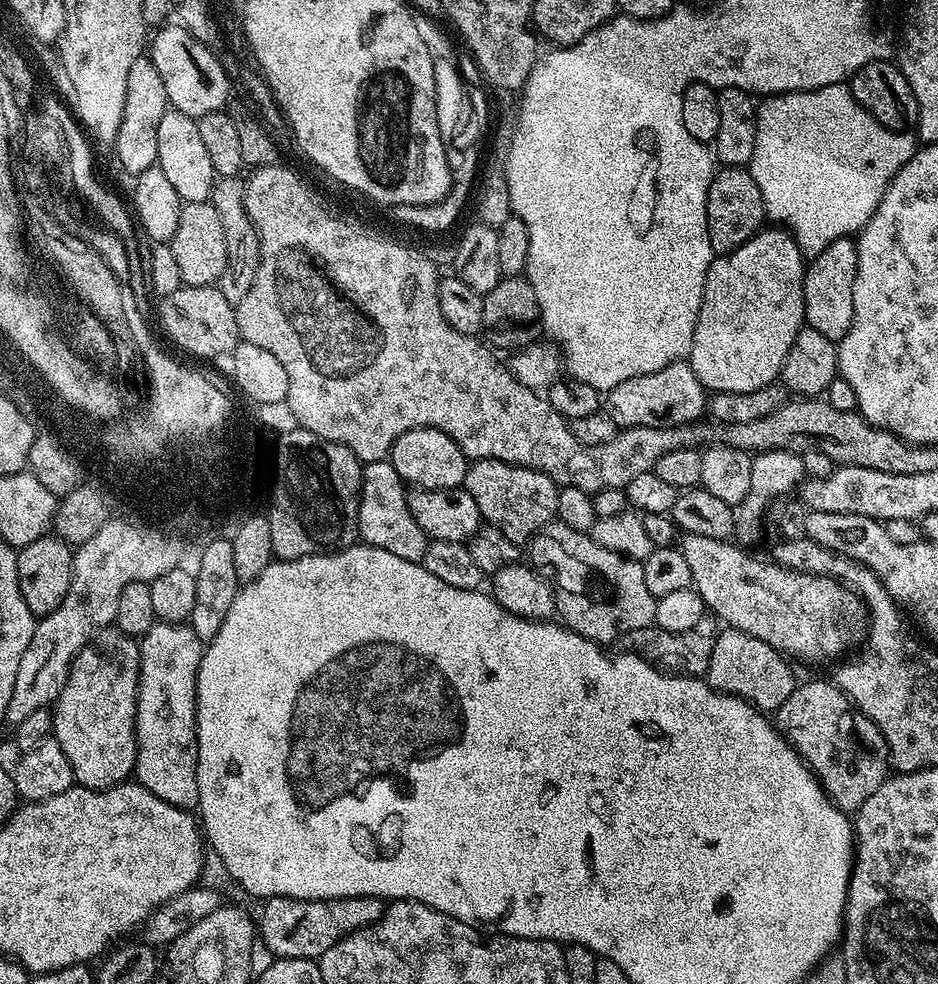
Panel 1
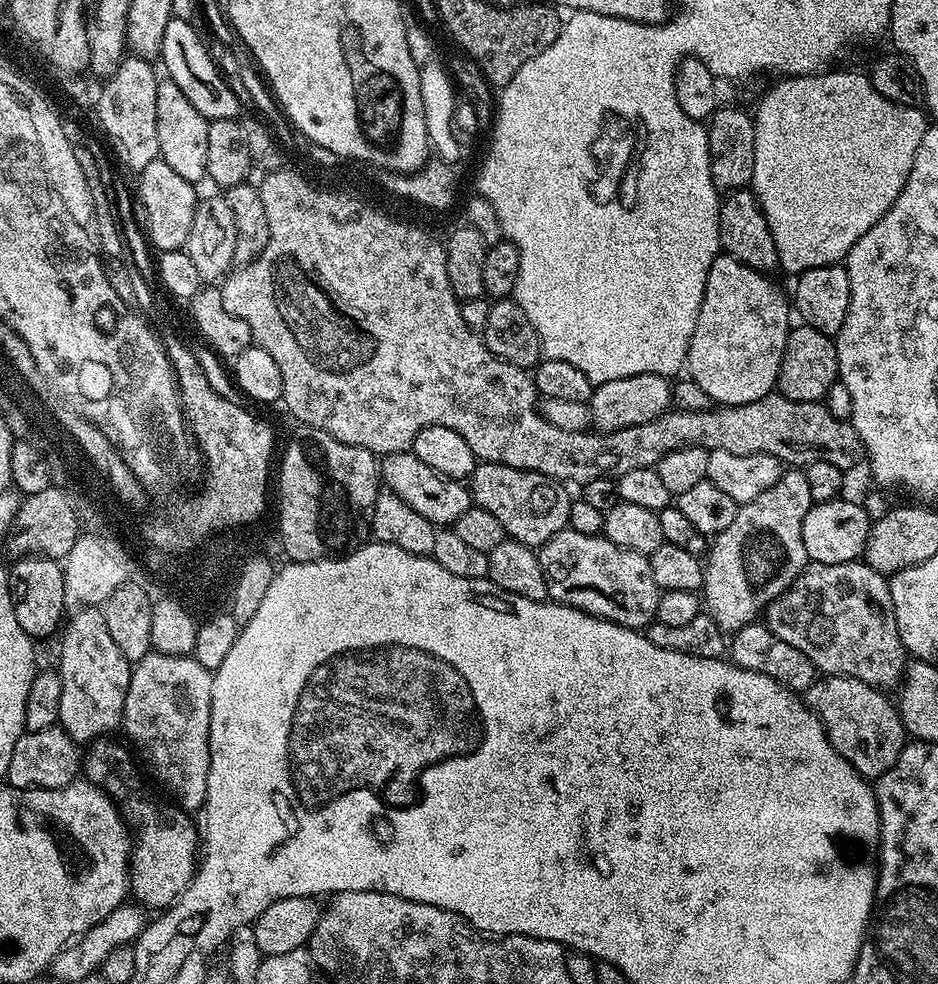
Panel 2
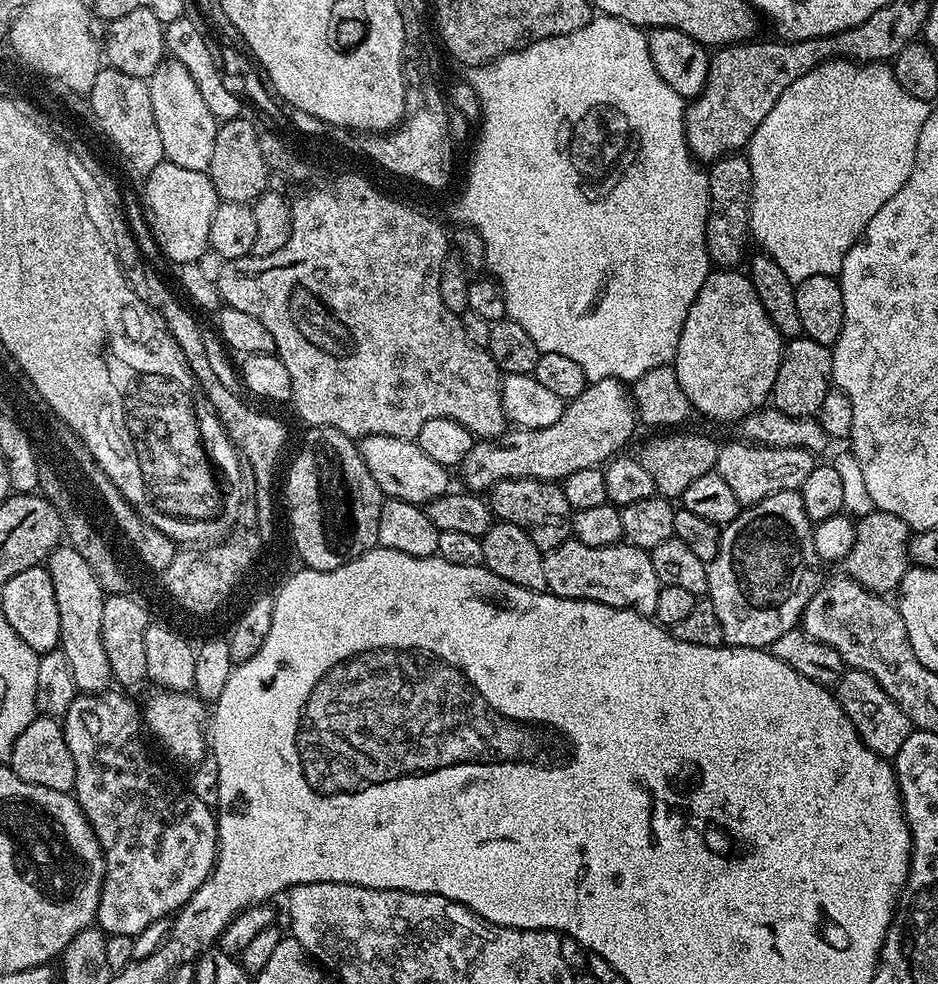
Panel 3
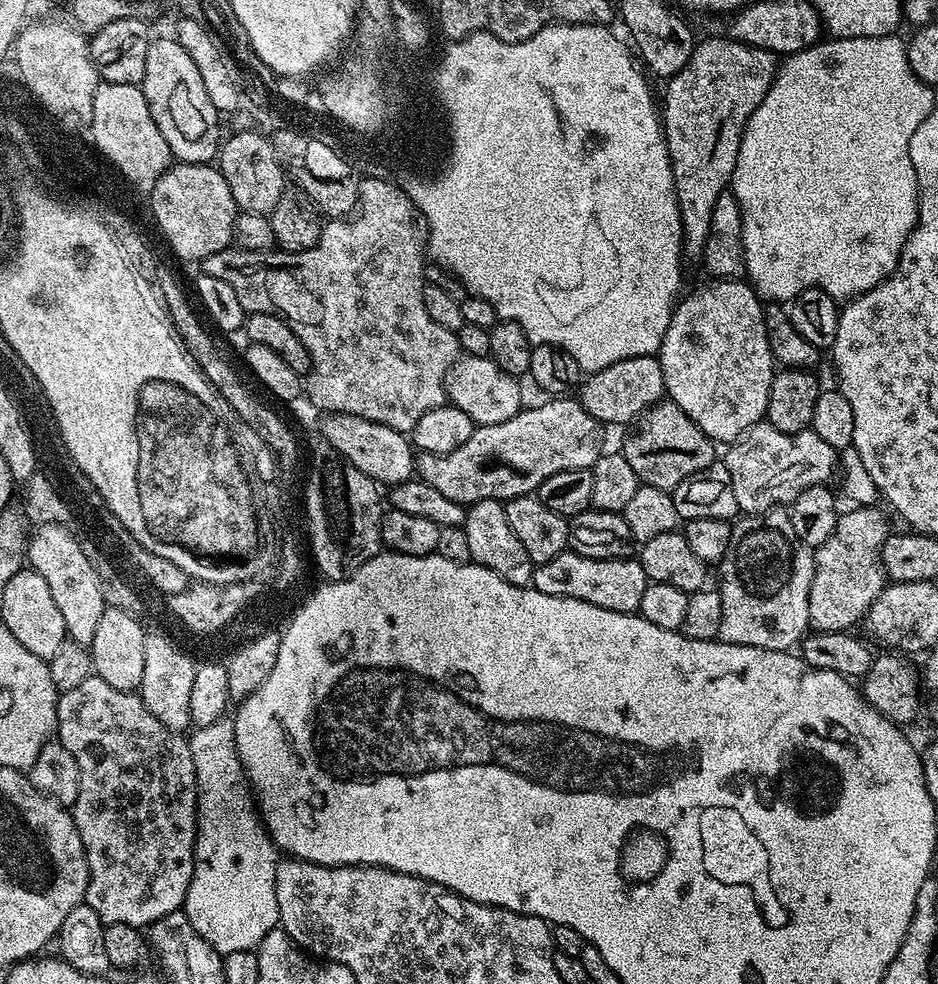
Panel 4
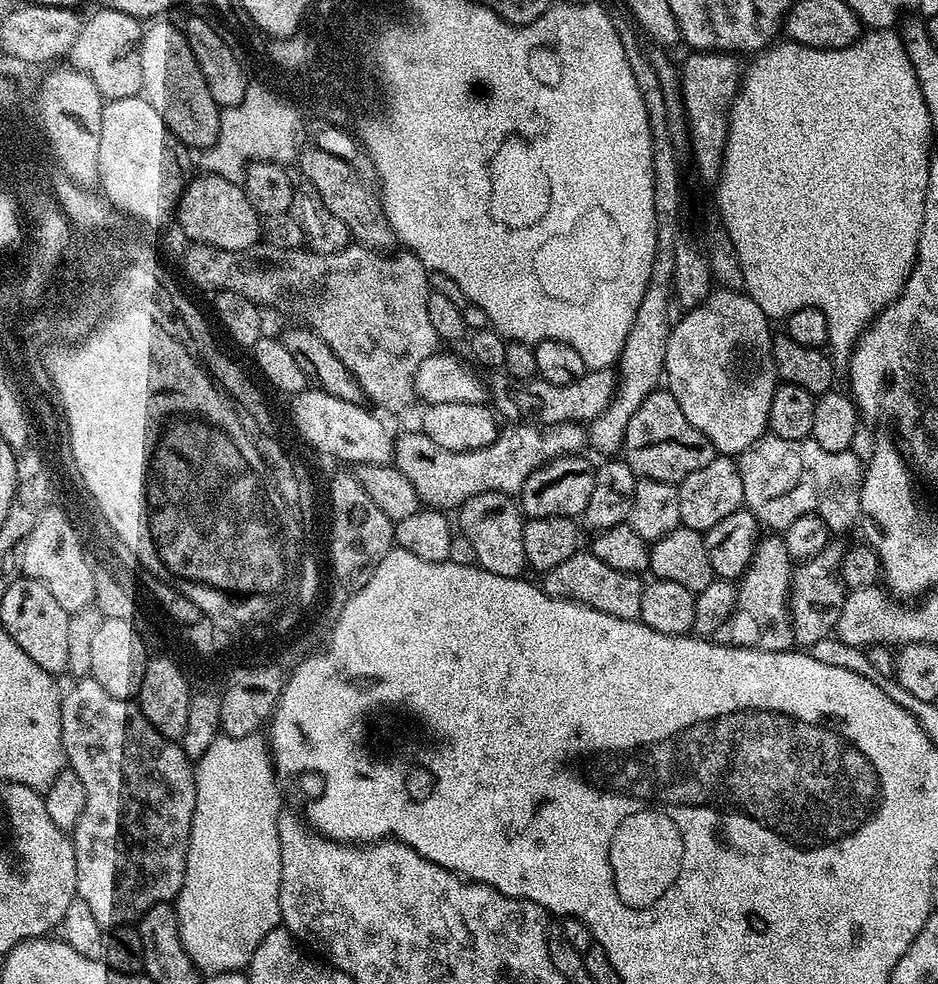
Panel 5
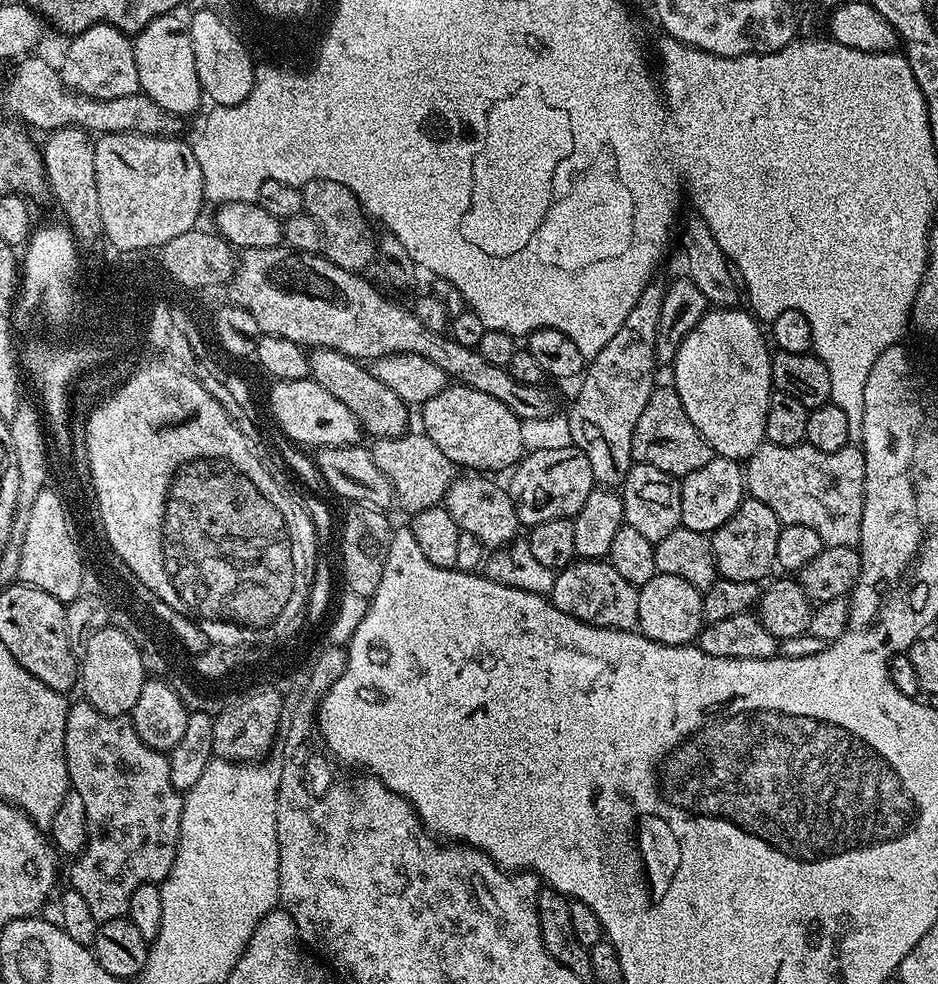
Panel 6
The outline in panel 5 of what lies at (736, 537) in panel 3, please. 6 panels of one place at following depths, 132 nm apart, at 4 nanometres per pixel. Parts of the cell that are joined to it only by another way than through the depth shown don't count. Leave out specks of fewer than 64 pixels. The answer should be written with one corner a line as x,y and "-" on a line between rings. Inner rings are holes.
764,534
756,542
752,564
738,581
736,608
732,617
716,628
715,643
729,644
733,650
787,652
793,647
790,593
794,561
780,534

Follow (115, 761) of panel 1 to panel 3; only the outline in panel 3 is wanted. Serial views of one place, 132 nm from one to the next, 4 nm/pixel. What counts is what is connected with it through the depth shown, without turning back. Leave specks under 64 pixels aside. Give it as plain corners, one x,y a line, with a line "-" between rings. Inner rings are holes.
58,546
49,554
46,567
50,578
54,582
54,598
58,602
58,618
60,619
59,651
66,654
70,662
70,670
74,674
74,682
81,693
106,692
113,683
110,662
106,662
106,646
102,646
102,606
104,605
105,591
100,588
98,578
86,564
85,558
78,550
71,546

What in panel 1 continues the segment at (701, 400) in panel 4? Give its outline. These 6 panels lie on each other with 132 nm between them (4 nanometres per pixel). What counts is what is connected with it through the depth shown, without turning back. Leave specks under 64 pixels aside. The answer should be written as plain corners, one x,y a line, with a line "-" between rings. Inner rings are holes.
780,226
765,227
733,252
717,255
709,263
690,353
692,372
705,389
712,392
753,392
777,383
786,354
805,323
805,267
806,260
800,247

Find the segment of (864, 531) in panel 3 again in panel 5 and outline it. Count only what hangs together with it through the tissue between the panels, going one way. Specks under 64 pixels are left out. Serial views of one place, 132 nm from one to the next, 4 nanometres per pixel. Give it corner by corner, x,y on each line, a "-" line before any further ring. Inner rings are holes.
829,542
822,550
822,554
818,554
812,560
803,561
793,571
790,611
792,614
792,634
797,645
816,644
819,640
833,635
838,622
838,614
842,610
846,595
846,589
838,575
845,551
845,545

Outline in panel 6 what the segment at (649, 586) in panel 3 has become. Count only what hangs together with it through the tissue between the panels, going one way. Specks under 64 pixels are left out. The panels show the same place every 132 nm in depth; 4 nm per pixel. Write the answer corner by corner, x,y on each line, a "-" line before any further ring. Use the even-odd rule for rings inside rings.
577,558
565,568
559,569
555,575
550,599
553,606
562,610
562,614
570,614
590,626
599,628
631,632
637,627
640,589
637,585
626,582
626,578
622,578
622,574
618,574
618,570
614,570
614,566
608,563
607,559

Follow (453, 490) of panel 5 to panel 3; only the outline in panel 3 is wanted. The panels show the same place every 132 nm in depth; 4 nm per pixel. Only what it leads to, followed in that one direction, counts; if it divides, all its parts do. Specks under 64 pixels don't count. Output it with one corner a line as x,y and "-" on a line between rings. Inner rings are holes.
594,380
582,390
578,399
565,407
558,422
545,429
508,430
494,440
480,440
473,443
470,454
458,466
458,473
464,479
463,487
477,494
487,493
500,480
506,478
534,478
562,482
574,470
599,468
608,463
620,448
638,429
638,409
631,391
618,380

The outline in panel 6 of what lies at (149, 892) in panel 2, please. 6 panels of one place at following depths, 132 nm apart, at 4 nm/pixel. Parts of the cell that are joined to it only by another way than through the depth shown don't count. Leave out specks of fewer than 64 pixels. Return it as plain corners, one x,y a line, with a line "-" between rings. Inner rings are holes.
73,703
68,709
64,753
71,791
77,792
86,805
88,842
84,851
71,861
68,884
90,906
93,918
103,922
127,913
134,890
143,884
159,885
170,874
180,841
184,796
170,782
168,756
161,749
153,748
128,716
107,716
94,710
92,704
79,703

